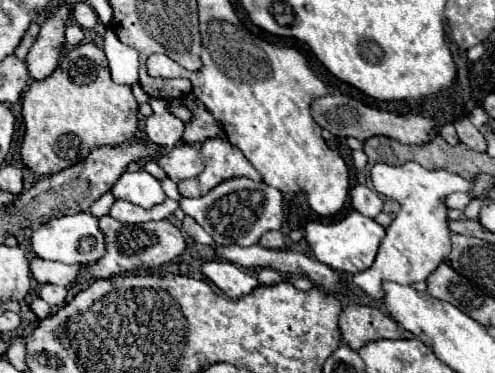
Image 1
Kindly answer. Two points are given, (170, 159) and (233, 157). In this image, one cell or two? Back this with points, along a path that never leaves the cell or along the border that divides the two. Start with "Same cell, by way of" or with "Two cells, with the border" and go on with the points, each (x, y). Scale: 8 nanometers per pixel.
Two cells, with the border (178, 185), (181, 182), (184, 182), (185, 180), (196, 178), (205, 169), (205, 161), (202, 157), (201, 150)

